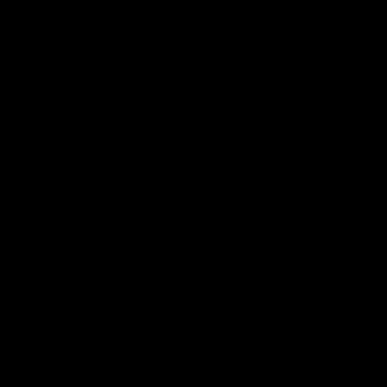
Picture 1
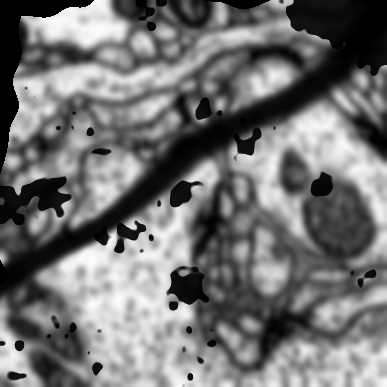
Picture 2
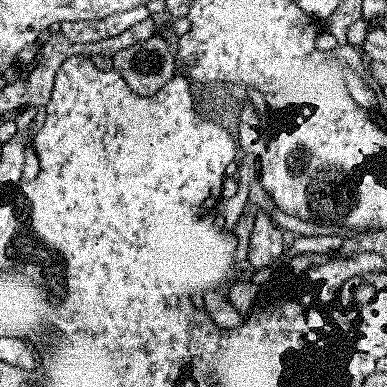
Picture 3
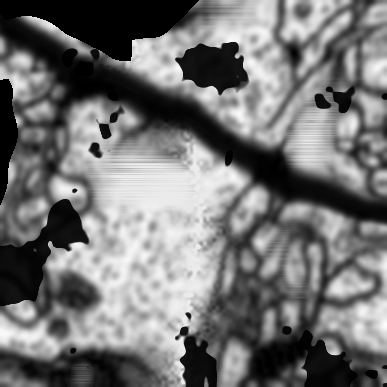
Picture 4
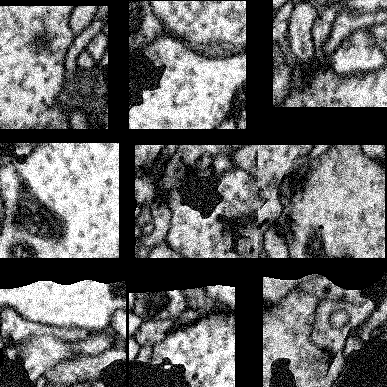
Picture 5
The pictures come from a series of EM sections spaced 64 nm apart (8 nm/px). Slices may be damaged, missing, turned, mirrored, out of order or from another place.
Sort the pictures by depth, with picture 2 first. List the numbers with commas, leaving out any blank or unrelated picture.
2, 3, 5, 4

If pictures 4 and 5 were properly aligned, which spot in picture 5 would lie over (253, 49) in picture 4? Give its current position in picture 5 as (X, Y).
(295, 344)

